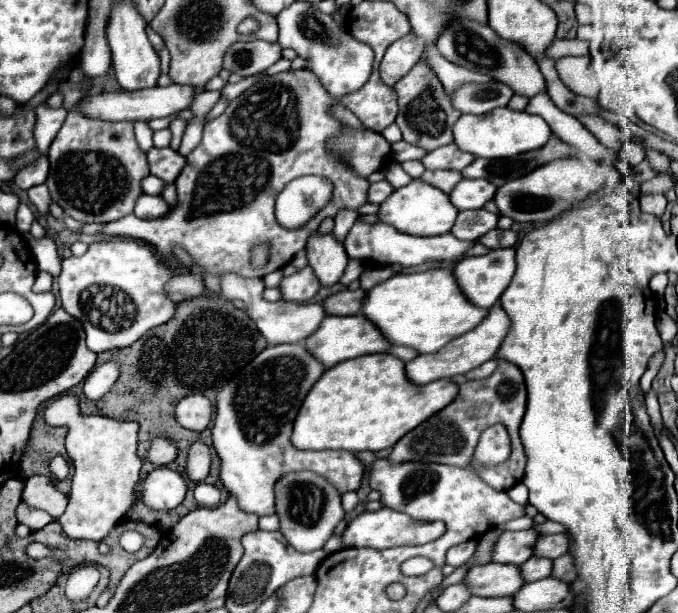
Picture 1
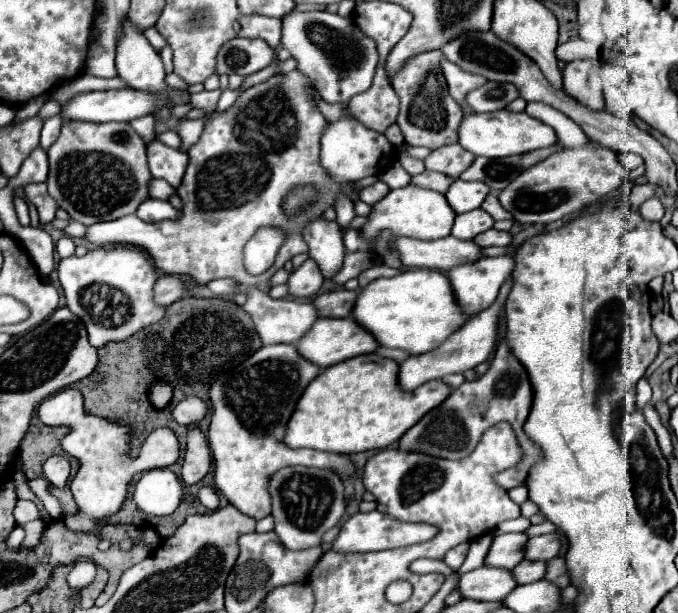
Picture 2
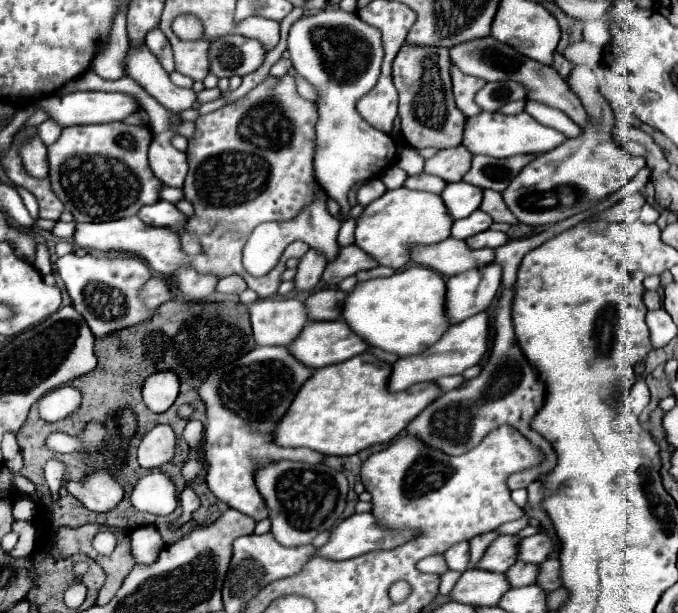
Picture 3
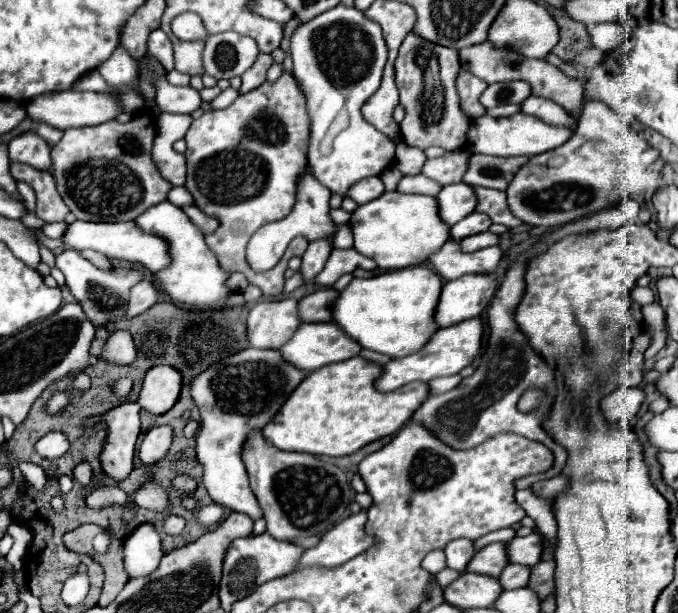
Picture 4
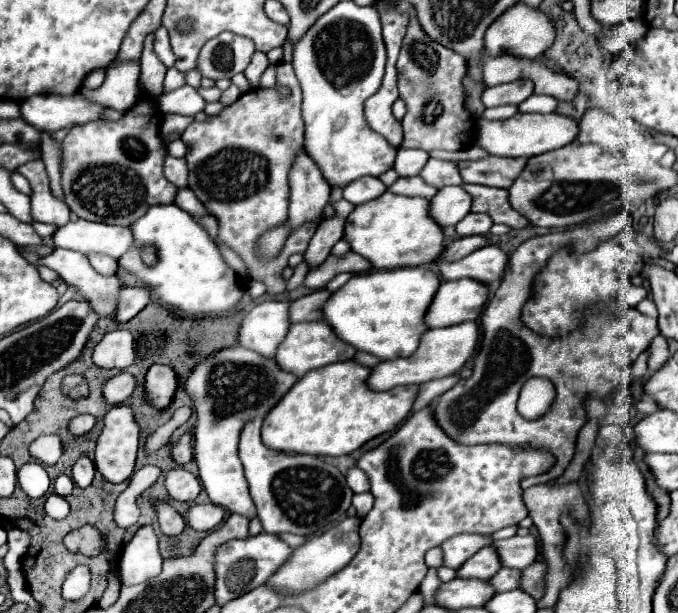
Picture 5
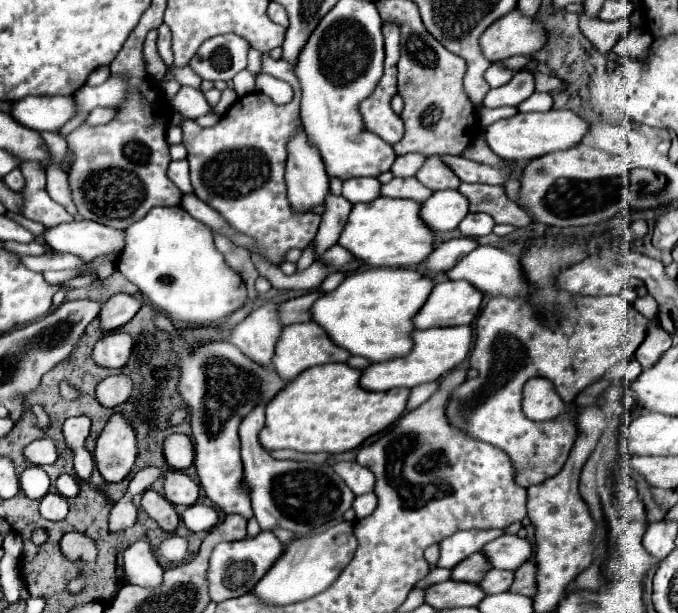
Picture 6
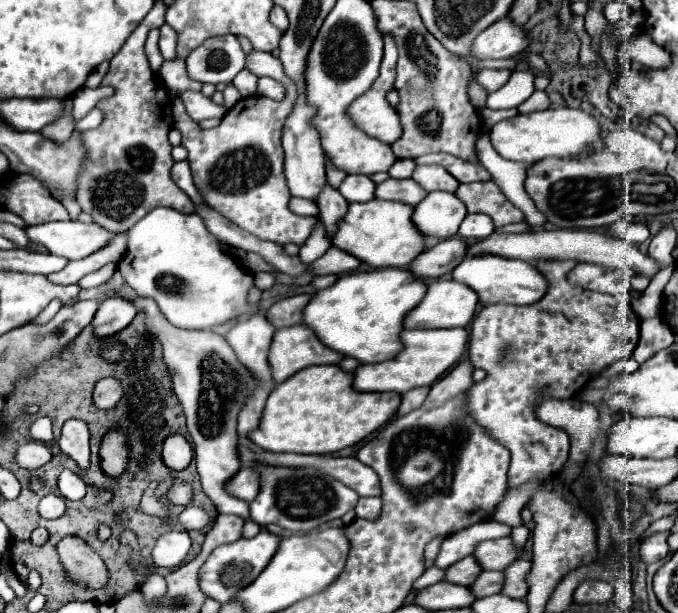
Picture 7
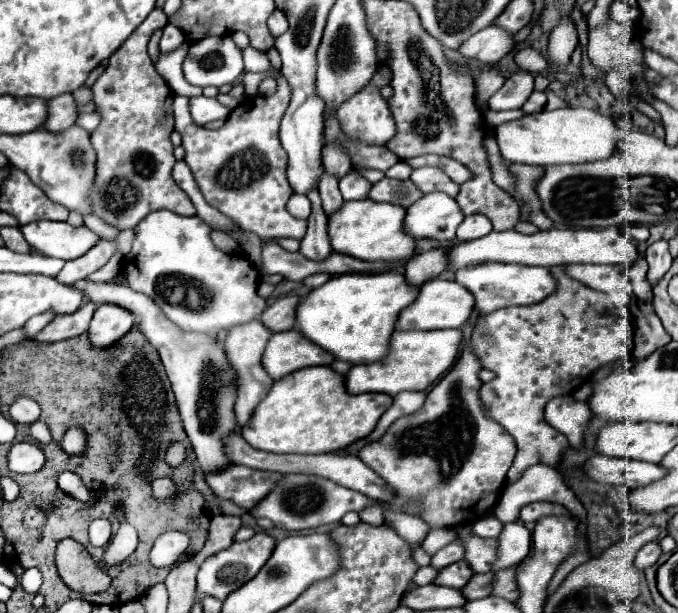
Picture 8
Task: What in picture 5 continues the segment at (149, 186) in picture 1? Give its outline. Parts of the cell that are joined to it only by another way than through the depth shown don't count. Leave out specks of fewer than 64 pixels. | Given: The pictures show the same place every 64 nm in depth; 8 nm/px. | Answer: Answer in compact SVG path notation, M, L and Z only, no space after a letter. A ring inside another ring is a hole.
M188 188L178 190L178 196L174 200L174 204L182 210L186 210L188 214L192 214L194 218L202 218L202 216L210 216L210 212L204 208L204 204L200 204L200 200L196 200L196 194Z

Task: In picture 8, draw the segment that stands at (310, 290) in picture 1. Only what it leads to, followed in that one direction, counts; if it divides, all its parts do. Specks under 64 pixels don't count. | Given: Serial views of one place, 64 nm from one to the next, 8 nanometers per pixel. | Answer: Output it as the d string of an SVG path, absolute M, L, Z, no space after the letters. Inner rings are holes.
M324 172L324 176L320 178L320 184L318 184L318 190L320 190L320 196L322 196L322 206L326 210L326 214L332 214L336 212L340 206L342 206L342 196L340 196L340 190L338 190L338 178Z

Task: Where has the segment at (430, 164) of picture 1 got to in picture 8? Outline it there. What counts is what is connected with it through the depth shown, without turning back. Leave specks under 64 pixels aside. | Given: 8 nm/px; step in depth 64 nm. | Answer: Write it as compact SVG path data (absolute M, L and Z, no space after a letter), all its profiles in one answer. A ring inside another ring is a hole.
M418 168L412 172L410 180L416 184L416 188L420 188L422 194L430 194L430 192L444 192L448 196L456 196L460 190L460 186L456 182L452 182L440 168Z

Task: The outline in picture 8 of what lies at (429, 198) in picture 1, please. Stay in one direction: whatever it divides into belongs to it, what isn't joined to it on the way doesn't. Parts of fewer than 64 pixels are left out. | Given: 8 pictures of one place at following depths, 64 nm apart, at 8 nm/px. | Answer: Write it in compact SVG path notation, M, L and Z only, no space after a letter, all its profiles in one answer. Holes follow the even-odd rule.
M372 200L344 202L336 214L328 216L328 238L332 250L338 254L348 254L358 260L398 260L414 254L414 238L402 232L404 208L394 204L380 204Z

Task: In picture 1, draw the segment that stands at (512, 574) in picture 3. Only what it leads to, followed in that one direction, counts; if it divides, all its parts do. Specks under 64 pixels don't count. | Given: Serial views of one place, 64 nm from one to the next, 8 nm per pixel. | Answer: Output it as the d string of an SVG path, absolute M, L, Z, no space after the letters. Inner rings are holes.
M532 556L520 566L520 572L524 574L524 582L534 582L534 580L548 578L550 572L552 572L552 560Z

